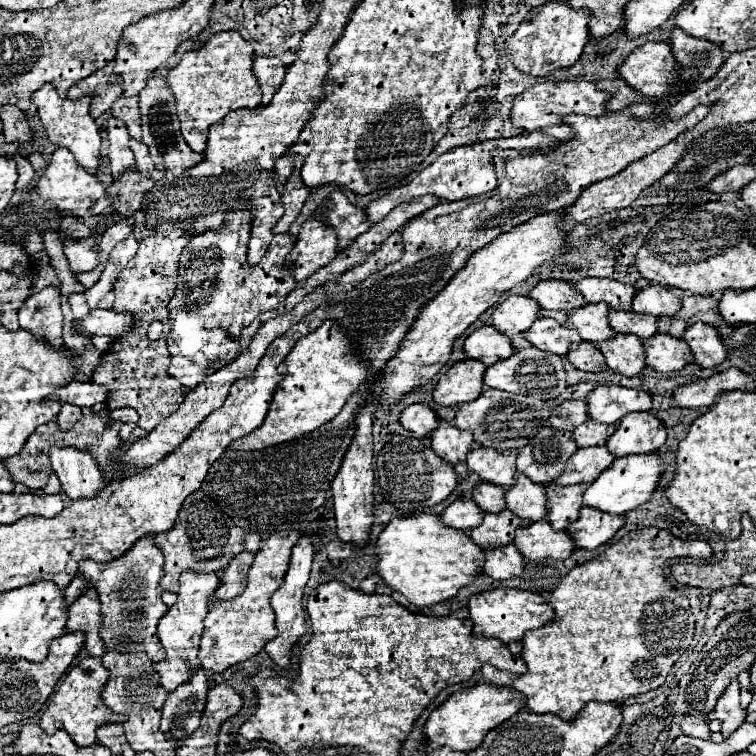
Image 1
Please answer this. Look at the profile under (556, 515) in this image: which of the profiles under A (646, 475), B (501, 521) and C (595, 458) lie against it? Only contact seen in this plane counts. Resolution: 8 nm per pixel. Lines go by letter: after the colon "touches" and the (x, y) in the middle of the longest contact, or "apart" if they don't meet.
A: touches (583, 494)
B: apart
C: touches (569, 485)

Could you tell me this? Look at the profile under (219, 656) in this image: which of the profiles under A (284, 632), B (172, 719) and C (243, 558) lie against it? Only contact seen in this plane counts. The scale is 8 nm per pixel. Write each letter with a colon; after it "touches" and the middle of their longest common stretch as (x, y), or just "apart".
A: touches (276, 590)
B: touches (206, 671)
C: touches (243, 590)

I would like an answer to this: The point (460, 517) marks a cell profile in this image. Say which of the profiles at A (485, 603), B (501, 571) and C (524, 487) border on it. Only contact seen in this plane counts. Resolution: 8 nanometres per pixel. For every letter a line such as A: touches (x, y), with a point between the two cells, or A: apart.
A: apart
B: apart
C: apart

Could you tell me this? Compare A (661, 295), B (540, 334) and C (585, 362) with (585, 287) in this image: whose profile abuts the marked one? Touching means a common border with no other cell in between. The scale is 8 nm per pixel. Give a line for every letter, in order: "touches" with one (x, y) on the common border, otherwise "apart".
A: touches (632, 299)
B: apart
C: apart

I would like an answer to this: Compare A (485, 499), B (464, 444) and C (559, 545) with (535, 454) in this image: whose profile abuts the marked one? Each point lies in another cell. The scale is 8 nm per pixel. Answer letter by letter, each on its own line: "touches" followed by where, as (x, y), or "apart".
A: apart
B: apart
C: apart

